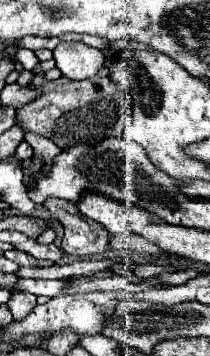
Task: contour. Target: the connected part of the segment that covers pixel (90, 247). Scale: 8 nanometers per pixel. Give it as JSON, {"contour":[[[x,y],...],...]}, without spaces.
{"contour":[[[50,198],[44,202],[44,208],[52,212],[54,218],[58,218],[64,224],[64,240],[62,240],[62,250],[66,254],[76,254],[76,256],[90,256],[90,254],[102,254],[108,250],[108,230],[88,218],[86,226],[86,216],[80,214],[80,210],[62,198]]]}

